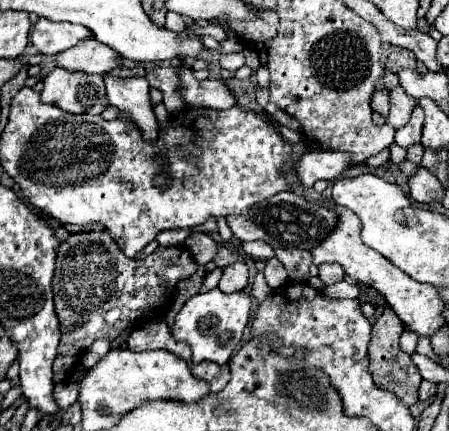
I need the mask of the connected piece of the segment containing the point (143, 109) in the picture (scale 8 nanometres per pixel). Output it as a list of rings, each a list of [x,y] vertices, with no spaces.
[[[104,75],[104,81],[110,105],[118,107],[120,111],[126,111],[128,119],[140,127],[144,137],[148,141],[154,141],[158,137],[158,121],[150,105],[148,81],[144,77],[114,79],[108,75]]]

